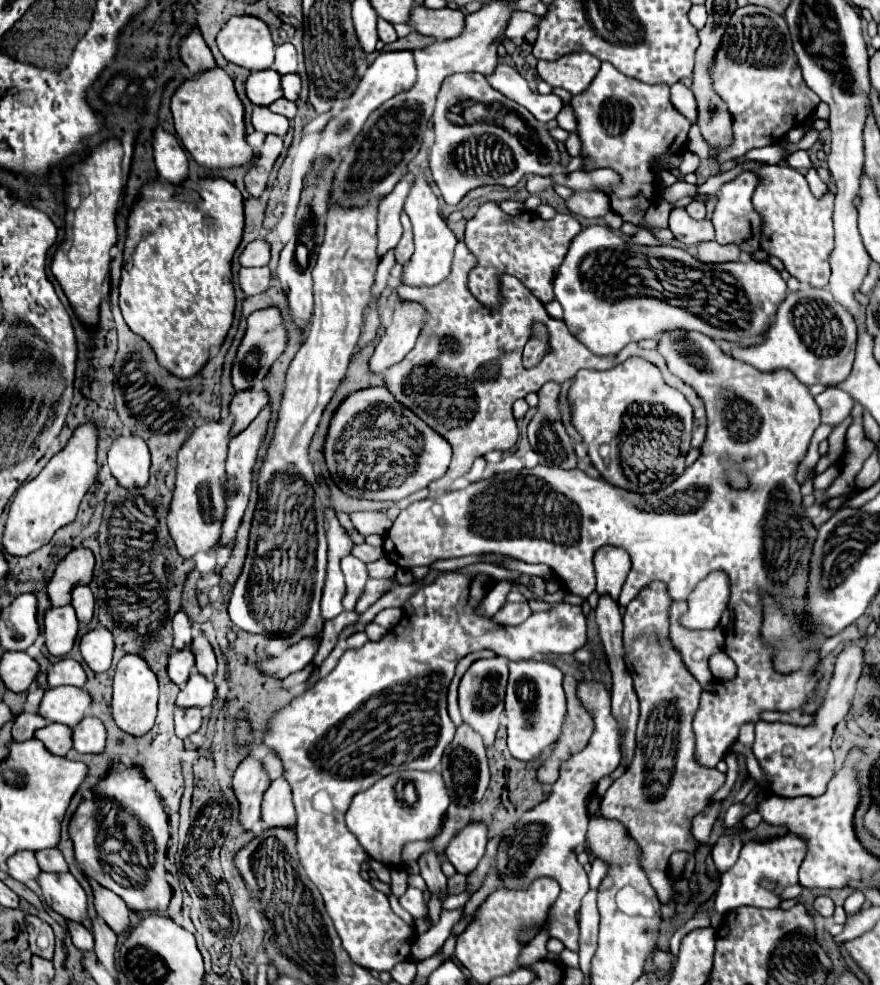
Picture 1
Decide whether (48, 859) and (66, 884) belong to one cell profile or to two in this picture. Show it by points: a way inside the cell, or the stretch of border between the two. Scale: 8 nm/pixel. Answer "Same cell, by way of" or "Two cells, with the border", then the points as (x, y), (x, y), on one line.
Two cells, with the border (42, 871), (53, 874), (70, 872)

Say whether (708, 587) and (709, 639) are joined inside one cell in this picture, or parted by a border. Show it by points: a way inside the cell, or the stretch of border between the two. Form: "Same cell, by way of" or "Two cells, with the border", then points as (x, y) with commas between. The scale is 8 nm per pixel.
Two cells, with the border (686, 602), (688, 604), (688, 612), (681, 618), (681, 624), (683, 624), (684, 627), (690, 628), (691, 630), (702, 630), (713, 629), (720, 625)

